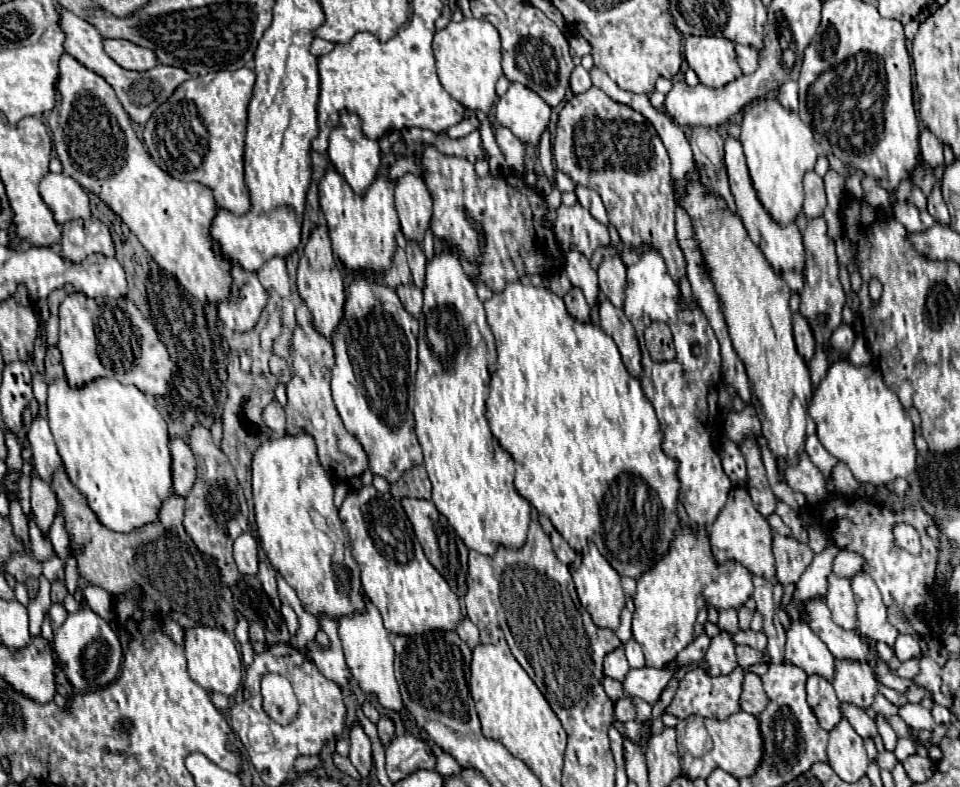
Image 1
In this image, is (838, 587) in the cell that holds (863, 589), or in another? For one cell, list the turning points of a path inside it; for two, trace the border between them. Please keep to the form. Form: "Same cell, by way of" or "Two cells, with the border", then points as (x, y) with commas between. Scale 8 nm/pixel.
Two cells, with the border (850, 579), (853, 594), (857, 605), (858, 624), (856, 629)

